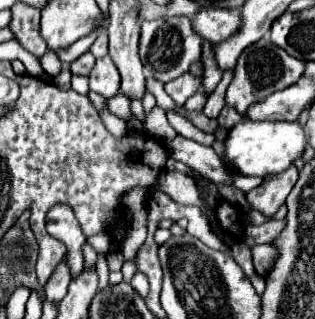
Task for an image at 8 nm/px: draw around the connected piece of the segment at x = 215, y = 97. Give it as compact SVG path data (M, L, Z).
M226 71L226 75L222 77L222 81L218 84L214 93L210 95L204 105L203 113L211 118L217 119L220 111L225 106L225 92L228 87L228 83L232 80L232 71Z

